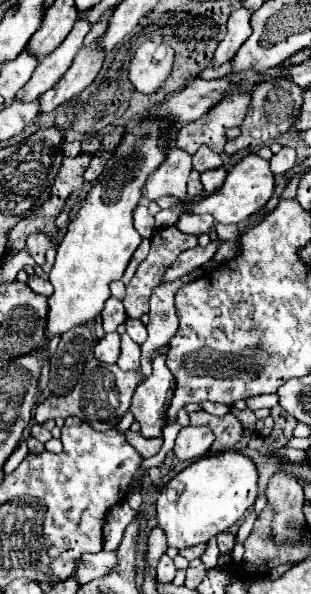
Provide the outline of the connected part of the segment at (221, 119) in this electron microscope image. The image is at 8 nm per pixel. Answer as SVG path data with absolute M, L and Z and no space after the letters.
M231 91L229 97L221 99L205 117L185 123L179 129L175 147L193 155L201 145L207 145L215 153L223 153L227 143L225 131L241 125L249 107L249 93Z

